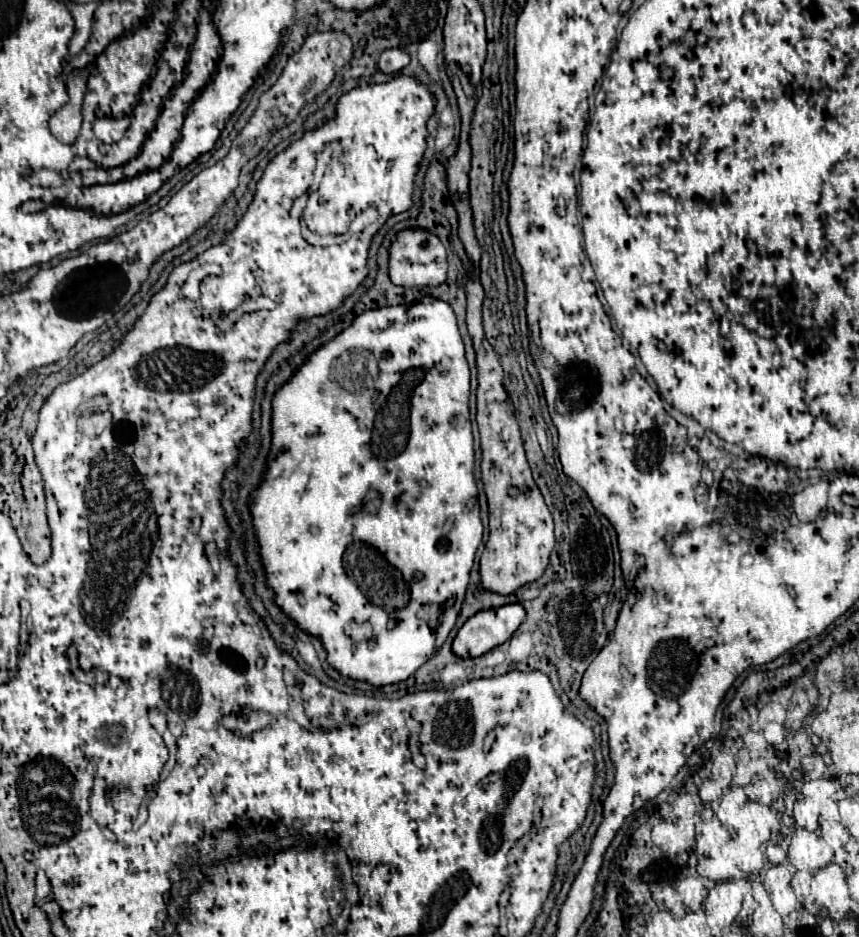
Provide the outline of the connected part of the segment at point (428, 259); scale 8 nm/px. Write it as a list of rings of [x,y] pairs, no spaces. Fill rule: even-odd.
[[[407,228],[389,246],[389,276],[397,286],[439,286],[447,278],[447,252],[441,240],[421,228]]]

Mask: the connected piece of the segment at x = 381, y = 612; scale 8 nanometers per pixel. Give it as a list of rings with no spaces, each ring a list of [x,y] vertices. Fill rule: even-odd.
[[[423,298],[413,306],[375,308],[359,314],[349,328],[345,328],[333,340],[311,352],[309,358],[293,372],[293,376],[273,394],[269,470],[265,472],[265,480],[259,484],[259,488],[249,494],[249,512],[255,528],[255,538],[259,544],[259,556],[265,568],[265,584],[267,588],[275,590],[275,604],[303,632],[321,640],[327,652],[327,662],[341,676],[353,680],[365,680],[373,686],[403,682],[417,668],[421,668],[431,656],[435,656],[437,650],[447,640],[457,620],[463,594],[467,590],[475,552],[483,538],[483,524],[479,518],[479,504],[477,504],[477,486],[473,478],[473,460],[475,460],[473,436],[469,422],[469,366],[465,360],[457,318],[447,302],[435,298]],[[365,352],[371,352],[377,364],[367,362]],[[411,368],[435,368],[435,372],[411,372]],[[351,620],[357,622],[367,620],[373,628],[373,636],[369,640],[355,642],[351,636],[345,634],[345,626]]]

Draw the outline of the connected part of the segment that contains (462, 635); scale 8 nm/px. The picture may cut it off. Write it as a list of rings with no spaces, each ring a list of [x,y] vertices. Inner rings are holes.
[[[507,604],[487,612],[479,612],[467,620],[453,640],[457,658],[477,658],[491,648],[507,642],[521,626],[525,610],[521,604]]]

